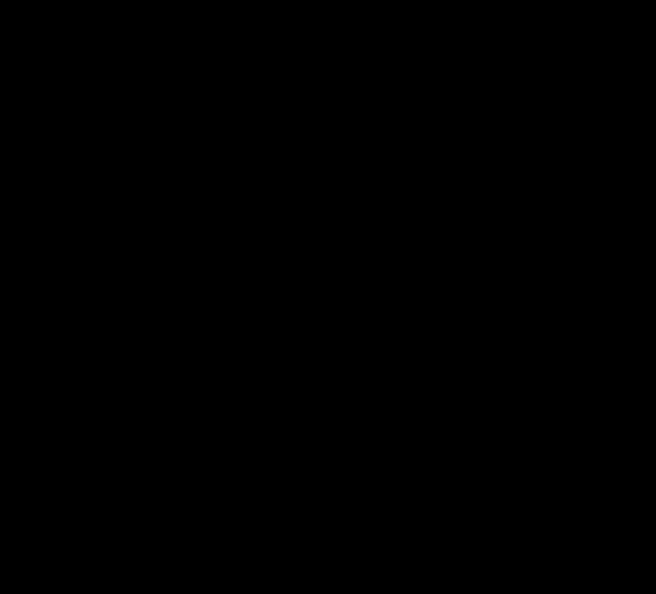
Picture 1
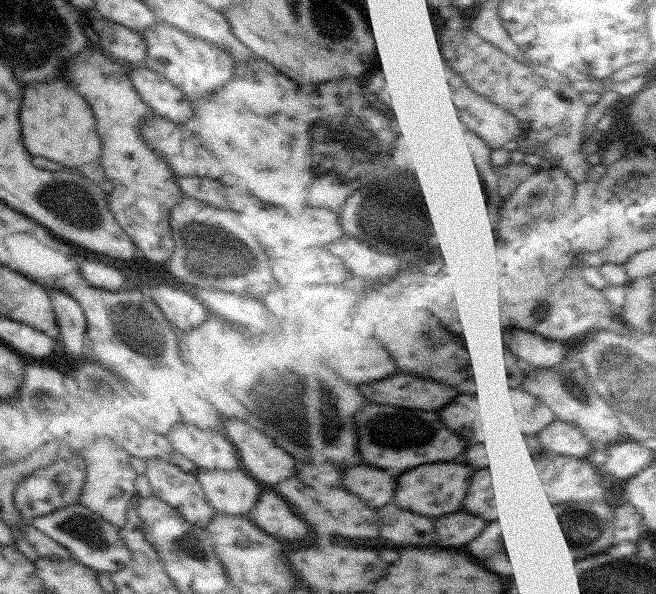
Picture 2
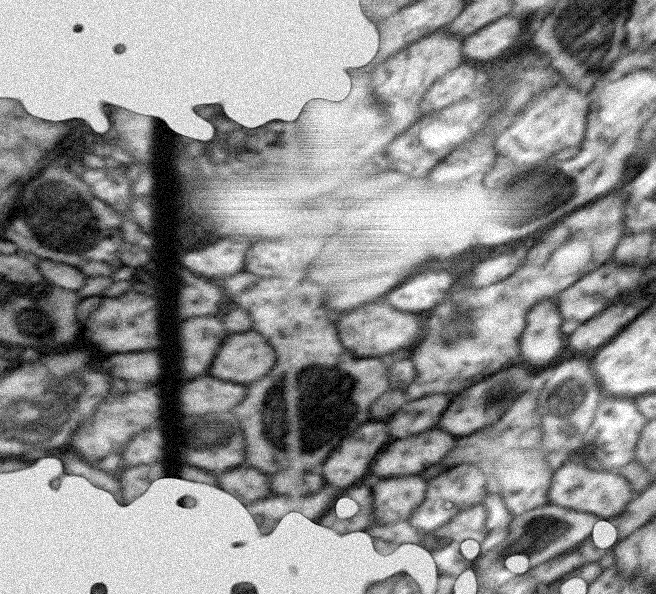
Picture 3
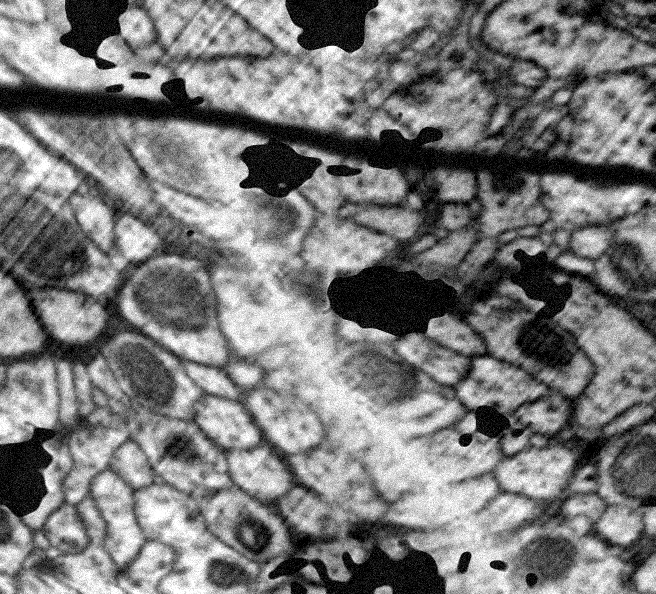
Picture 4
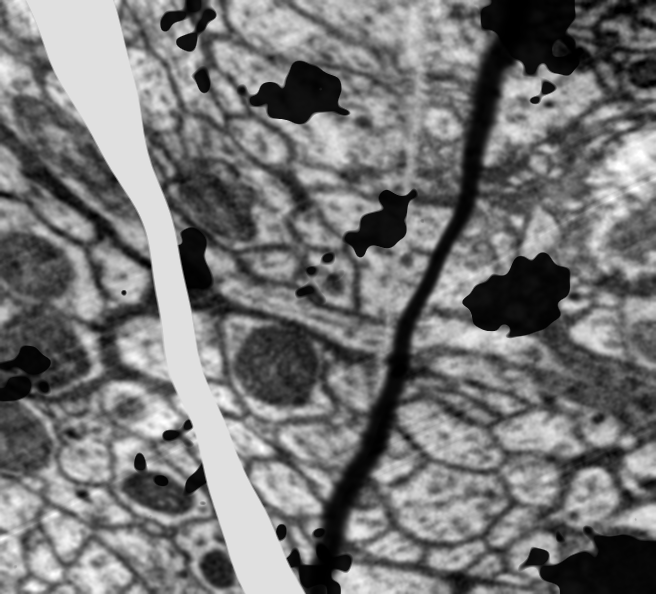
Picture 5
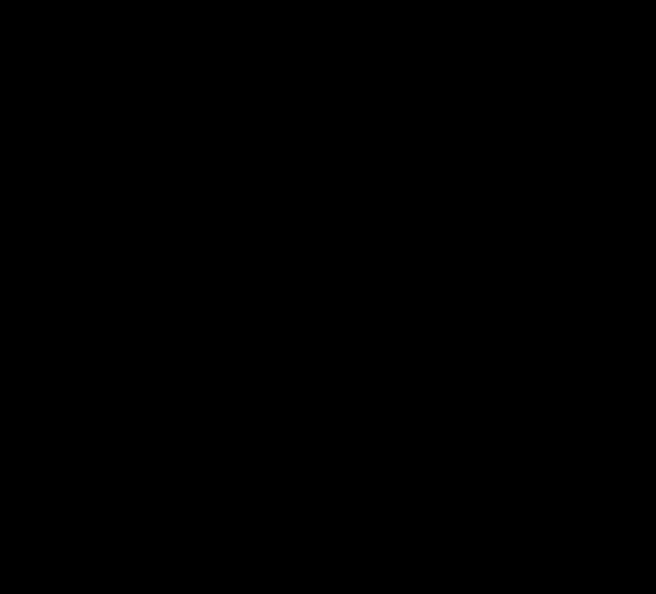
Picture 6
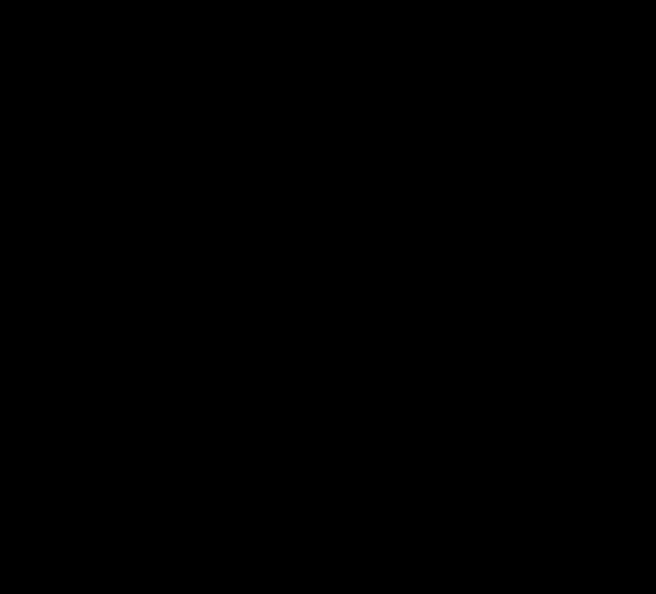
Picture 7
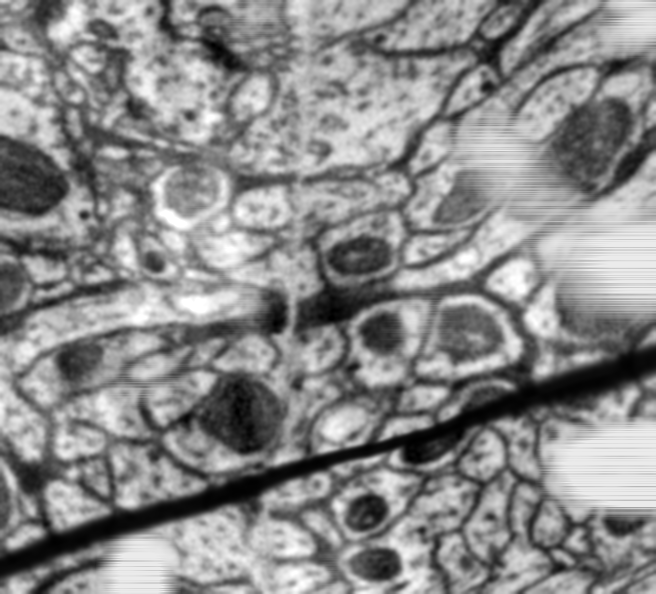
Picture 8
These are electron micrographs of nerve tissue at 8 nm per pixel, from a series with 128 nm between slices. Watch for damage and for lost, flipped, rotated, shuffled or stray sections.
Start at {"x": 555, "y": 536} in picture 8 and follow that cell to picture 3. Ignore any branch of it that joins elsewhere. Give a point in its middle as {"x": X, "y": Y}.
{"x": 535, "y": 537}

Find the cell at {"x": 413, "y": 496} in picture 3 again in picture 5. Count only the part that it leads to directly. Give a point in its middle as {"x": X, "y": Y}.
{"x": 280, "y": 486}

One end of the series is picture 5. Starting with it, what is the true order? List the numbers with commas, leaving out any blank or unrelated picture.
5, 8, 4, 2, 3

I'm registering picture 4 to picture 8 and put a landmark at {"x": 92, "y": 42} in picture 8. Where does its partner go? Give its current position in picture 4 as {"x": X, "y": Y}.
{"x": 541, "y": 60}

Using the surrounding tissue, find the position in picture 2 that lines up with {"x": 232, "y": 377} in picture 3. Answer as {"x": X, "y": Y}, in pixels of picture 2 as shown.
{"x": 373, "y": 379}

